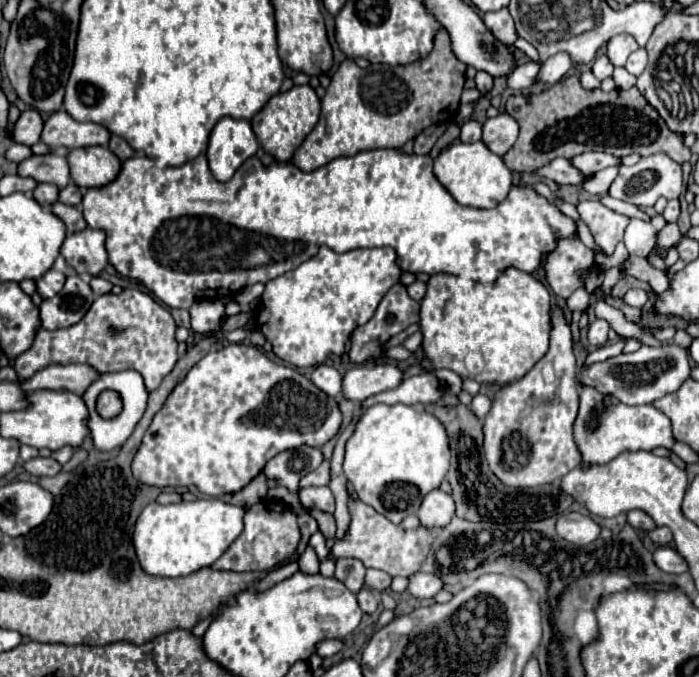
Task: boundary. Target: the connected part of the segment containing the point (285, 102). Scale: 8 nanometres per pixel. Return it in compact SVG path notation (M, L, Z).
M309 84L293 86L289 92L273 96L267 102L267 106L253 116L251 126L265 152L269 152L273 158L277 158L281 162L289 162L293 152L305 140L305 136L315 128L315 124L319 120L319 112L321 112L321 106L319 106L319 98L317 98L315 90Z

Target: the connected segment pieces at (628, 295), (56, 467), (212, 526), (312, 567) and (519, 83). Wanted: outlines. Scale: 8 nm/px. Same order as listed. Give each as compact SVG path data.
M631 288L625 292L623 300L629 304L629 306L635 306L635 308L641 308L649 298L645 294L645 290L639 290L639 288Z
M33 458L25 462L25 470L33 476L55 476L61 472L61 464L55 458Z
M199 498L193 502L177 502L167 506L151 502L145 506L135 524L133 544L147 574L177 578L211 566L233 544L241 530L243 508L217 498Z
M307 546L305 554L299 558L299 570L303 574L317 574L319 572L319 560L317 560L317 554L311 546Z
M525 64L521 68L515 68L513 74L507 78L509 88L513 90L523 90L535 84L535 78L539 72L539 64Z

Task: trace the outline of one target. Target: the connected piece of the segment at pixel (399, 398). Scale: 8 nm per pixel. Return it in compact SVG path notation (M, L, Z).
M419 374L419 376L411 376L407 380L401 382L401 386L393 388L393 390L385 390L381 394L375 394L367 400L361 402L363 408L369 408L373 404L385 402L385 404L431 404L437 398L441 398L441 384L433 374Z

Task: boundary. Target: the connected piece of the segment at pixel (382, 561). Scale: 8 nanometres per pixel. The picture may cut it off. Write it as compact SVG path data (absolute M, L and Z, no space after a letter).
M355 500L349 502L351 510L351 526L343 540L337 540L331 548L333 558L351 556L359 558L367 568L379 568L391 576L411 576L415 574L427 558L429 552L429 530L425 530L415 514L405 518L401 524L389 522L383 514L377 514L371 506Z

